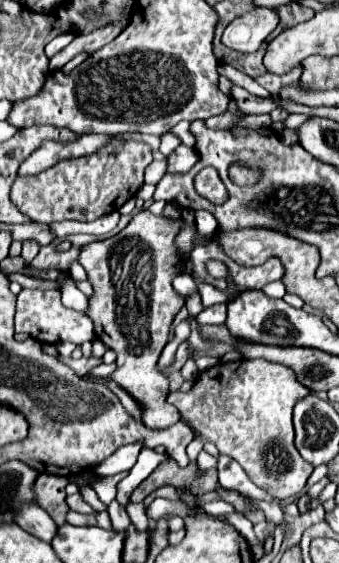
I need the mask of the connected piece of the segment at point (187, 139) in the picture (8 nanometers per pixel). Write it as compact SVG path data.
M179 122L177 126L171 128L171 134L175 134L181 140L181 144L185 144L185 146L195 144L195 138L191 138L191 132L189 132L189 122Z

